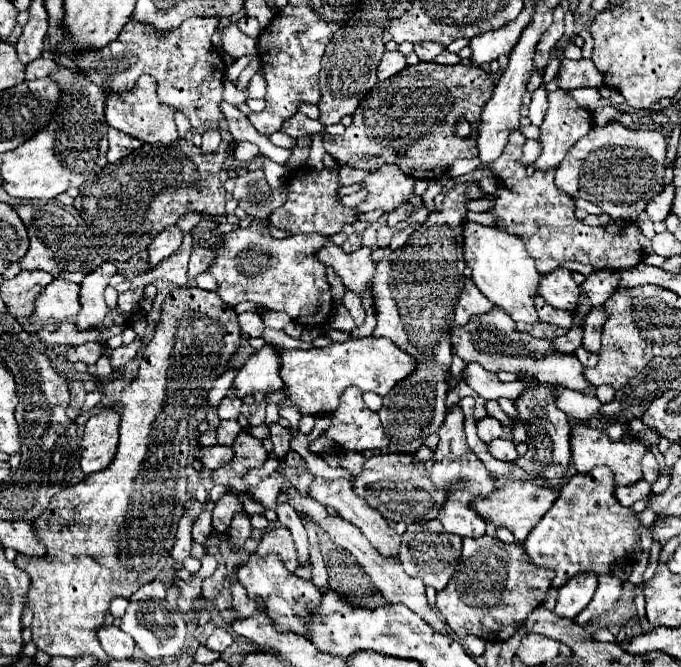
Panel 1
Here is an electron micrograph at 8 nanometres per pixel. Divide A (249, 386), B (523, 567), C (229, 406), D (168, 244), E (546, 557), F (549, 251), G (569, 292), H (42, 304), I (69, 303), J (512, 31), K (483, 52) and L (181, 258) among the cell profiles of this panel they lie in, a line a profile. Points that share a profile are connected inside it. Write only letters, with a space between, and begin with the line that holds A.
A
B
C
D
E
F
G
H I
J K
L

